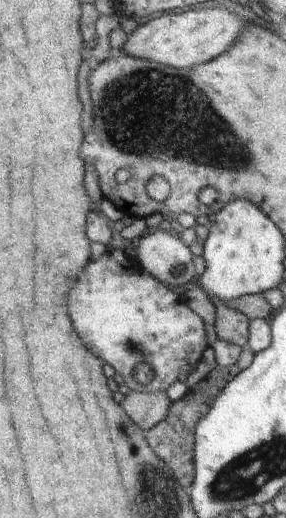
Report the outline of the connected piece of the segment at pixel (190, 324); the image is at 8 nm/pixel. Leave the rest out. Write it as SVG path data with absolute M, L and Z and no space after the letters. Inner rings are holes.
M109 246L98 259L88 260L88 265L80 271L68 295L68 311L84 347L104 363L112 365L130 389L137 392L165 393L177 381L187 380L191 371L202 361L202 353L208 347L204 321L186 305L186 301L176 301L176 294L170 287L144 271L137 258ZM138 363L148 363L150 367L154 367L155 377L145 386L134 381L132 375Z

